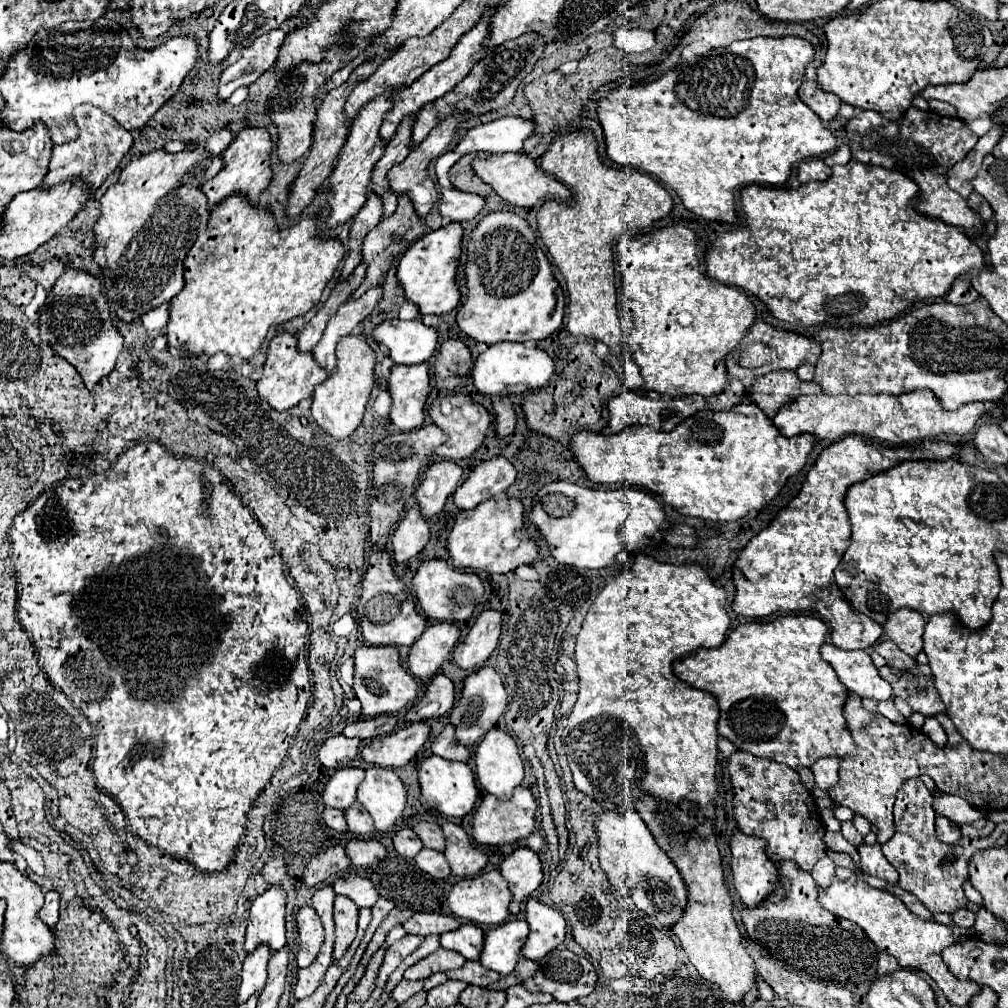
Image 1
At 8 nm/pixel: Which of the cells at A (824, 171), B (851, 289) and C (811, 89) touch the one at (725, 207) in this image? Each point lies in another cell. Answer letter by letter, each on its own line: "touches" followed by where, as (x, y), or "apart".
A: touches (810, 158)
B: touches (763, 184)
C: touches (808, 105)

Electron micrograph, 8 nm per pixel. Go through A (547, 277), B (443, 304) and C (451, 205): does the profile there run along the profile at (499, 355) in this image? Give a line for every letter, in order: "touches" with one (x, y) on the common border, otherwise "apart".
A: touches (512, 341)
B: apart
C: apart

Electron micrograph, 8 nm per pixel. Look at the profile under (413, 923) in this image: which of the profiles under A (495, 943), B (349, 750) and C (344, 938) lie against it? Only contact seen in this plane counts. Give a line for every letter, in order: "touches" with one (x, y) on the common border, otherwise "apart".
A: apart
B: apart
C: apart

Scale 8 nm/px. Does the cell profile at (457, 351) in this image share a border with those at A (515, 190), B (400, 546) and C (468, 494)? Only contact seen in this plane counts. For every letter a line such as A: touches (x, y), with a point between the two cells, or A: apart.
A: apart
B: apart
C: apart

